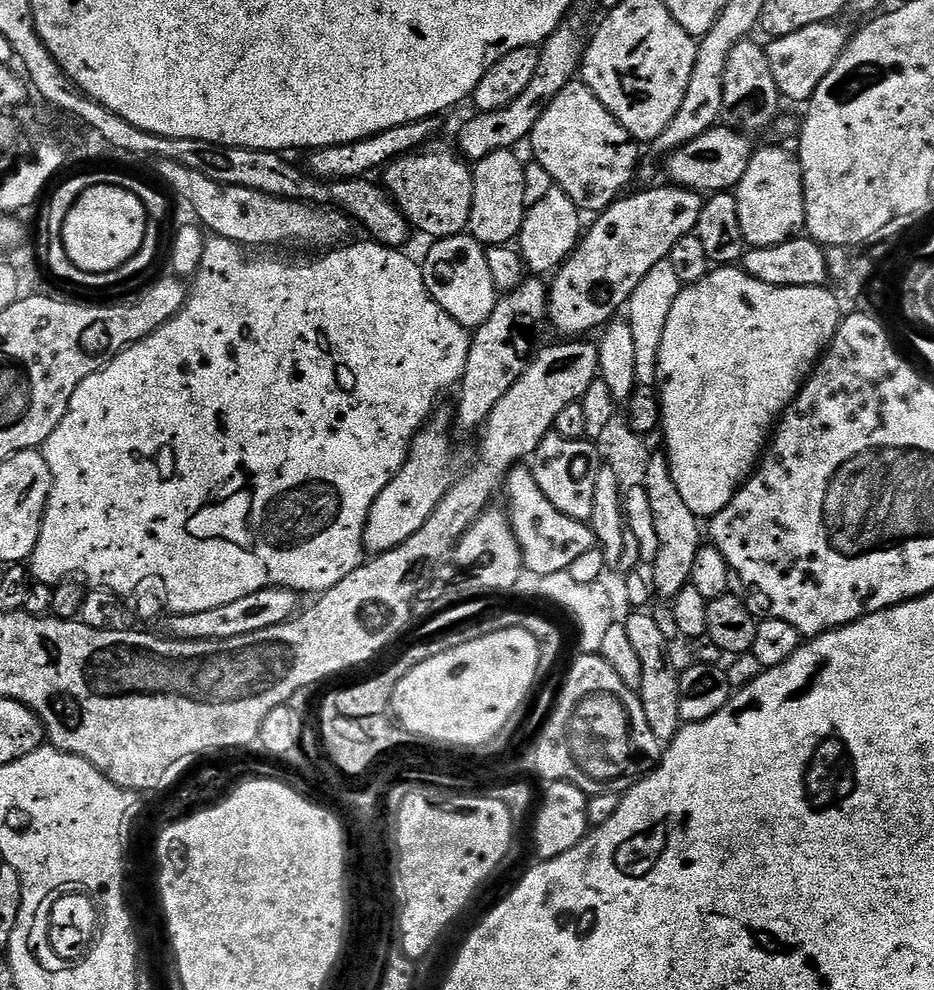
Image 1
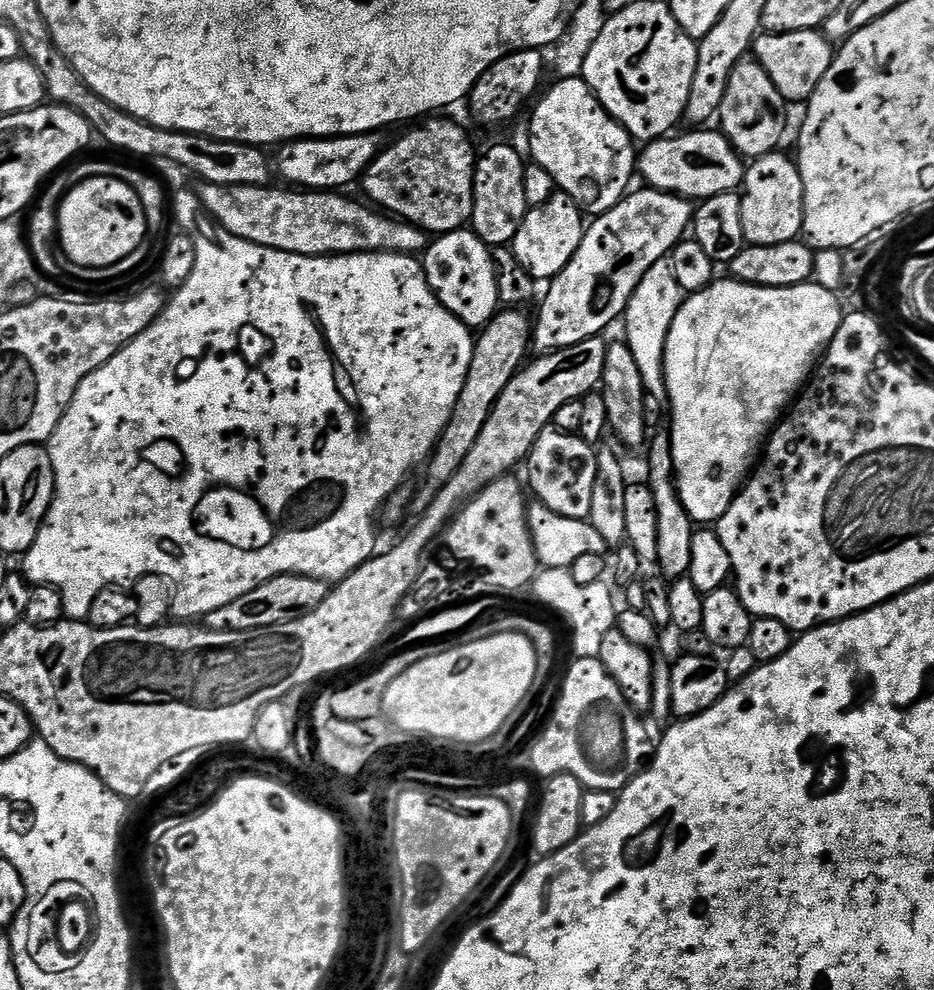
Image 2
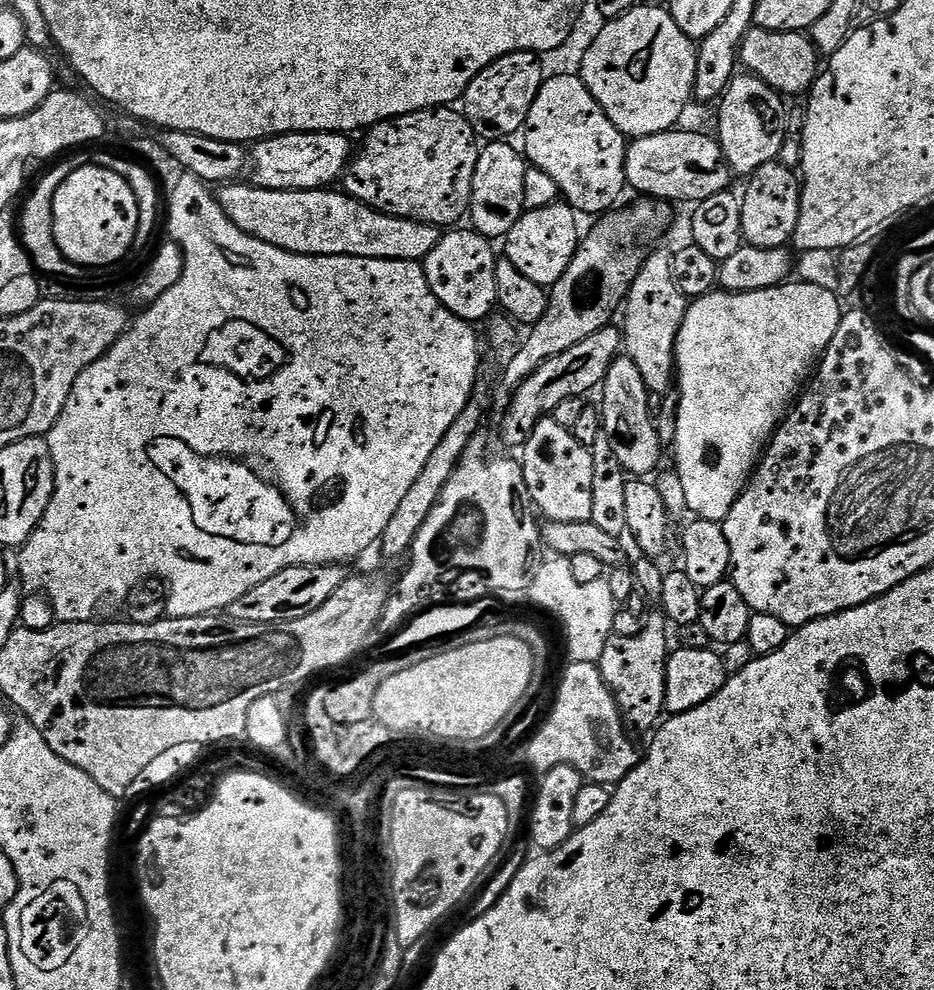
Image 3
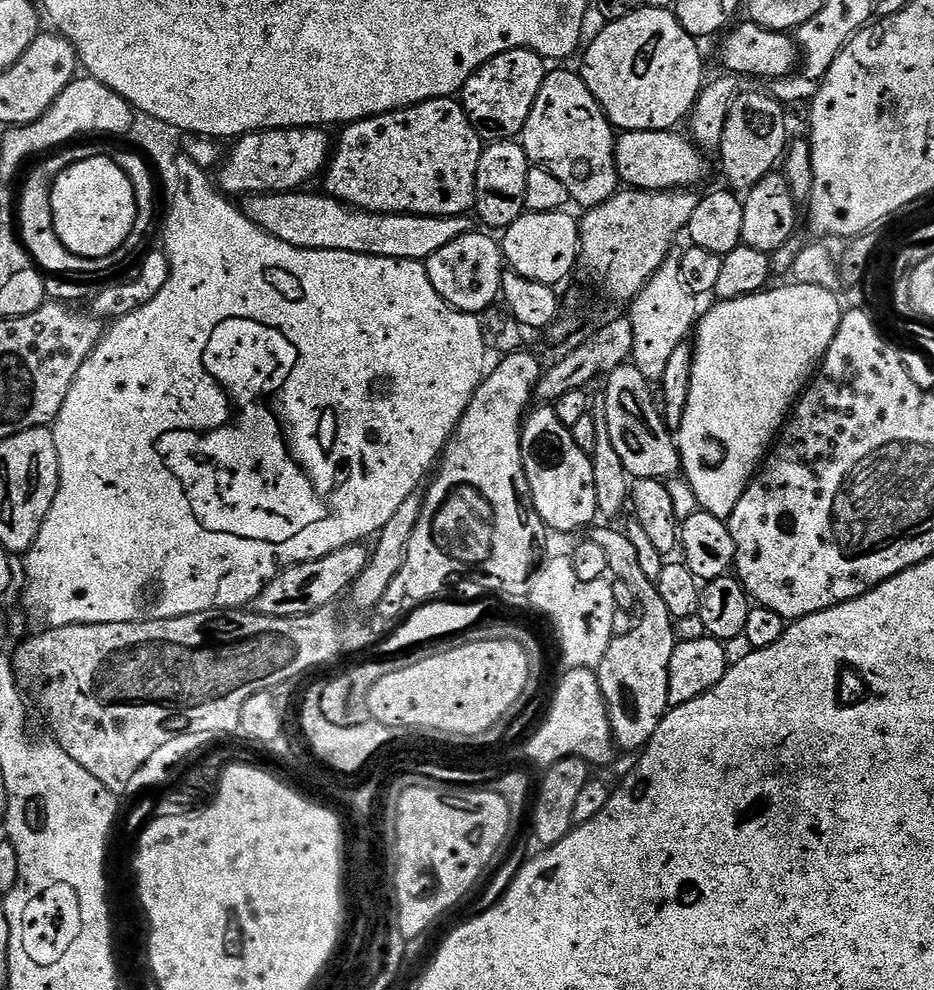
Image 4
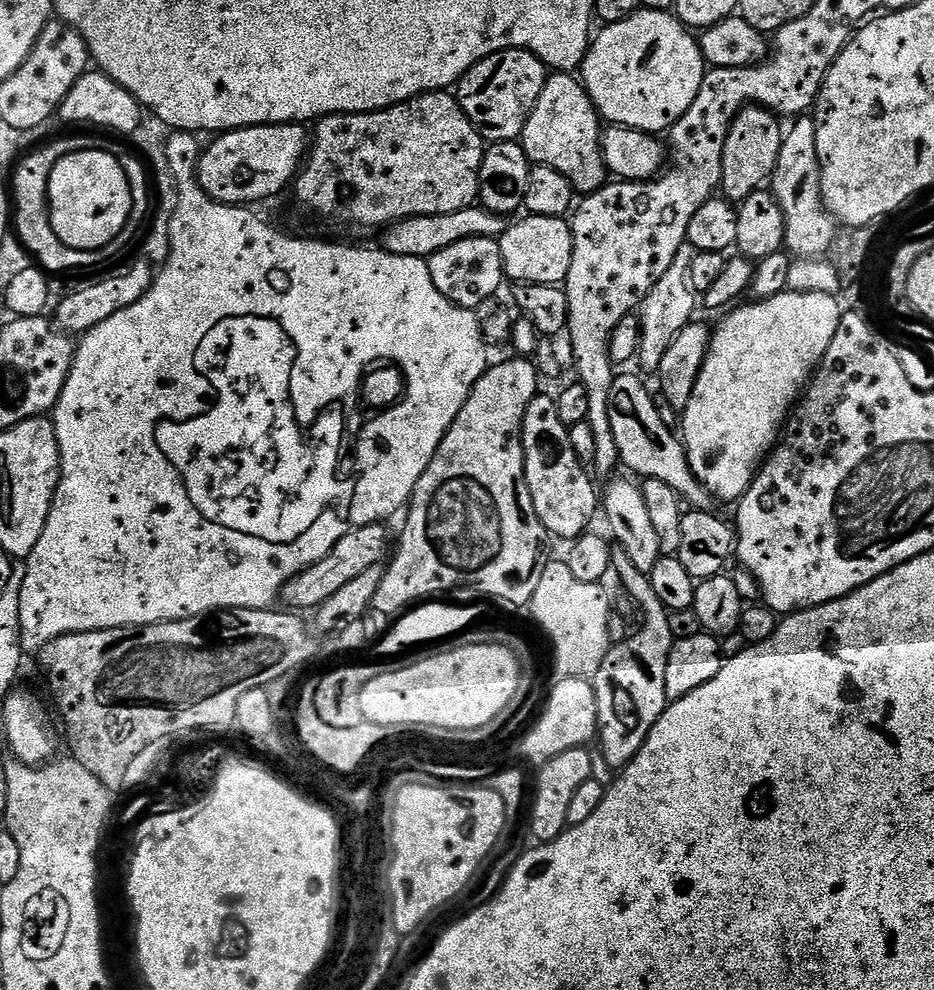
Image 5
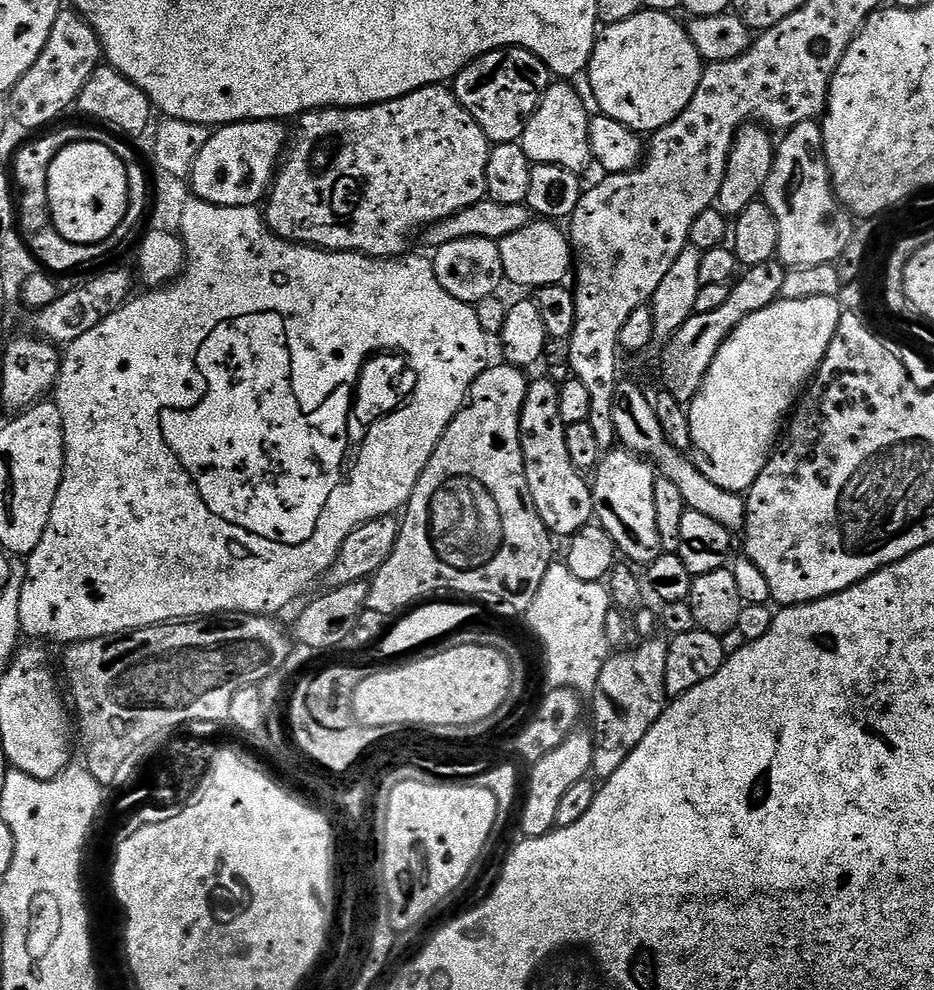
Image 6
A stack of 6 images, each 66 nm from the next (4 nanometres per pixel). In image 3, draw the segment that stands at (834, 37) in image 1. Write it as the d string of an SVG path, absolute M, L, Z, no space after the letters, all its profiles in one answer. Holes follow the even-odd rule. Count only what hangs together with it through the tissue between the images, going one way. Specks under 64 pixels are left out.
M752 27L740 44L739 63L744 64L749 73L766 82L785 98L803 97L816 83L816 77L822 68L821 53L812 43L811 35L802 32L779 32L765 28Z

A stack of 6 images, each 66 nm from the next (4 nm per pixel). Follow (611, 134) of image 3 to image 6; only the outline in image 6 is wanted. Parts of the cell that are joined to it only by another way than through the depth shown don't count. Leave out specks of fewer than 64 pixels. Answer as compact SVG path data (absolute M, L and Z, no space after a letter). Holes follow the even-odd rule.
M568 82L549 84L546 94L540 99L538 110L528 119L524 134L518 143L533 164L562 166L577 174L584 174L588 164L593 163L590 146L590 111L584 100L571 88Z

